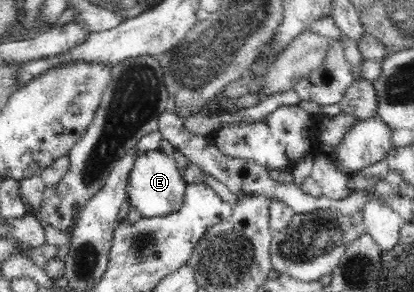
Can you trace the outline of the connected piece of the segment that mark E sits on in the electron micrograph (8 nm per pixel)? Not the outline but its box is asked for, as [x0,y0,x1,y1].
[126,150,187,218]

